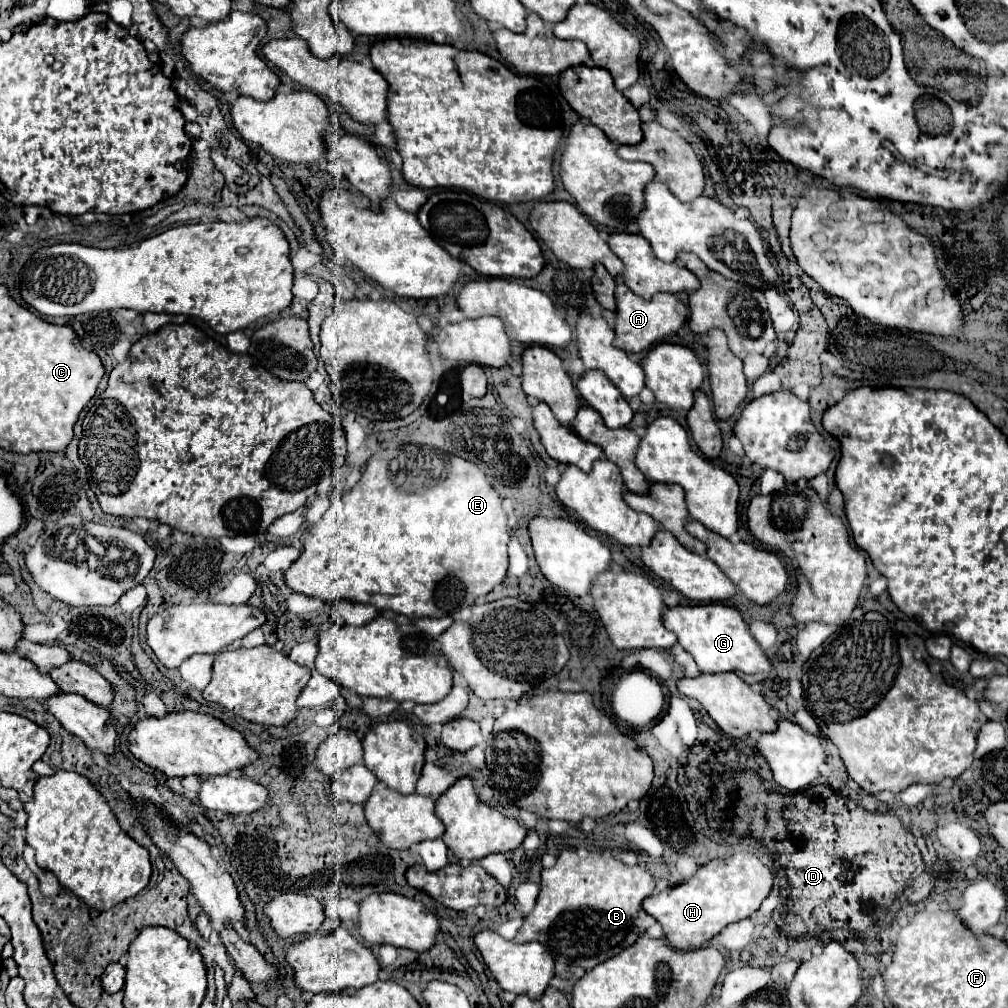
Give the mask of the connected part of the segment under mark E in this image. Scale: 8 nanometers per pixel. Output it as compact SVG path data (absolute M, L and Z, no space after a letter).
M405 445L405 447L397 447L397 449L385 449L381 453L375 453L369 459L363 477L351 491L341 495L341 501L343 501L343 507L337 509L335 505L331 505L331 509L327 509L323 513L323 517L313 525L311 535L305 539L301 557L285 571L285 583L291 591L303 593L307 597L315 597L321 601L331 601L331 603L347 599L353 603L373 605L377 611L393 611L393 613L405 615L409 619L419 619L419 617L453 615L461 607L473 605L477 597L487 595L495 585L503 583L503 579L505 579L507 543L509 543L511 531L507 529L507 515L501 507L501 497L495 493L495 489L491 489L491 483L487 481L485 473L477 465L471 465L469 461L463 461L461 457L451 457L447 453L439 453L425 445Z

